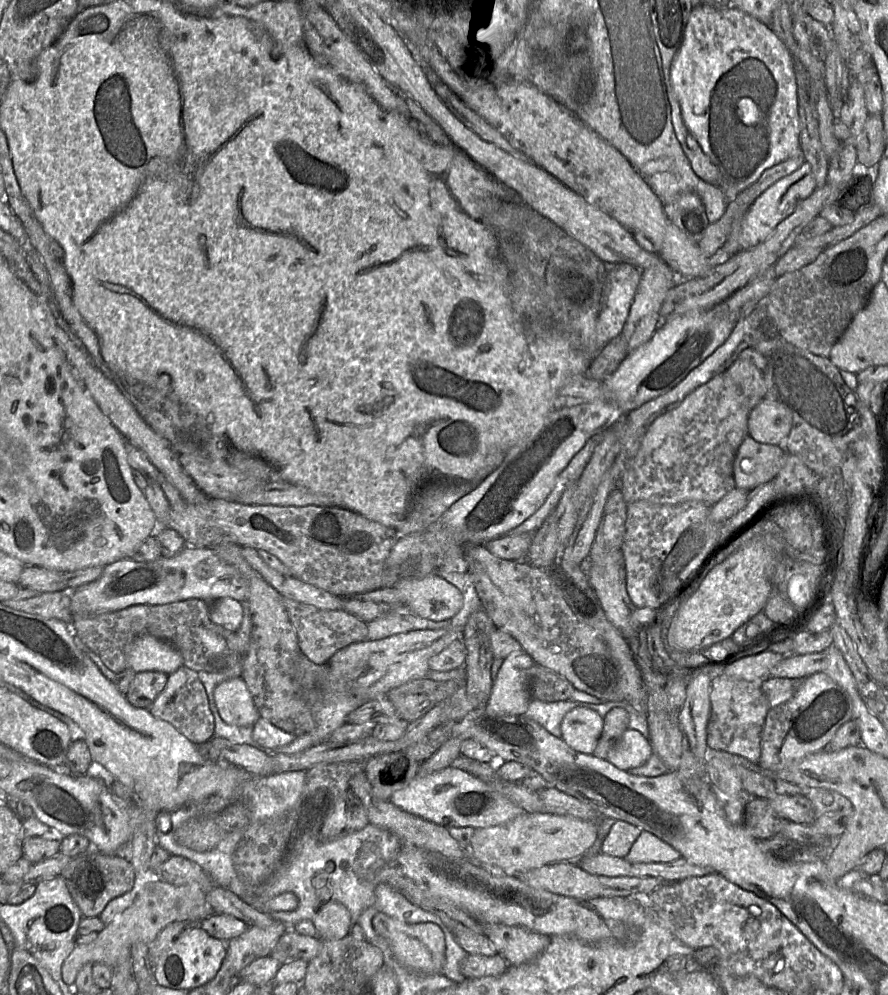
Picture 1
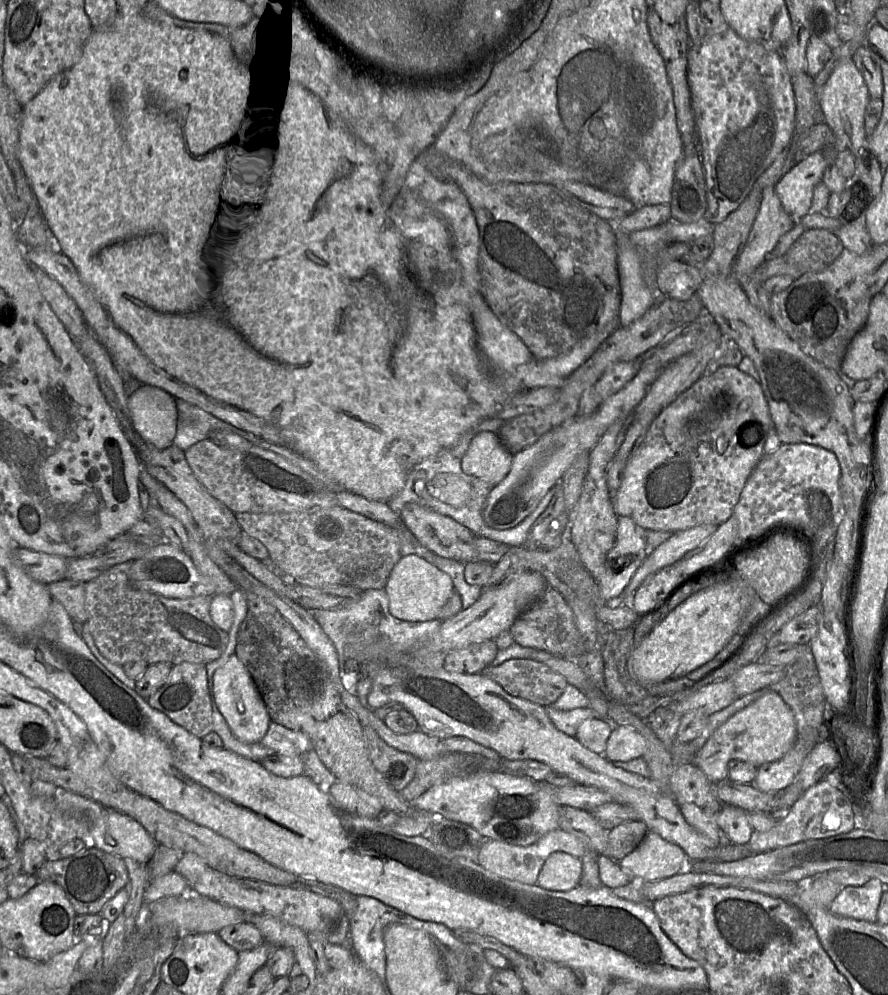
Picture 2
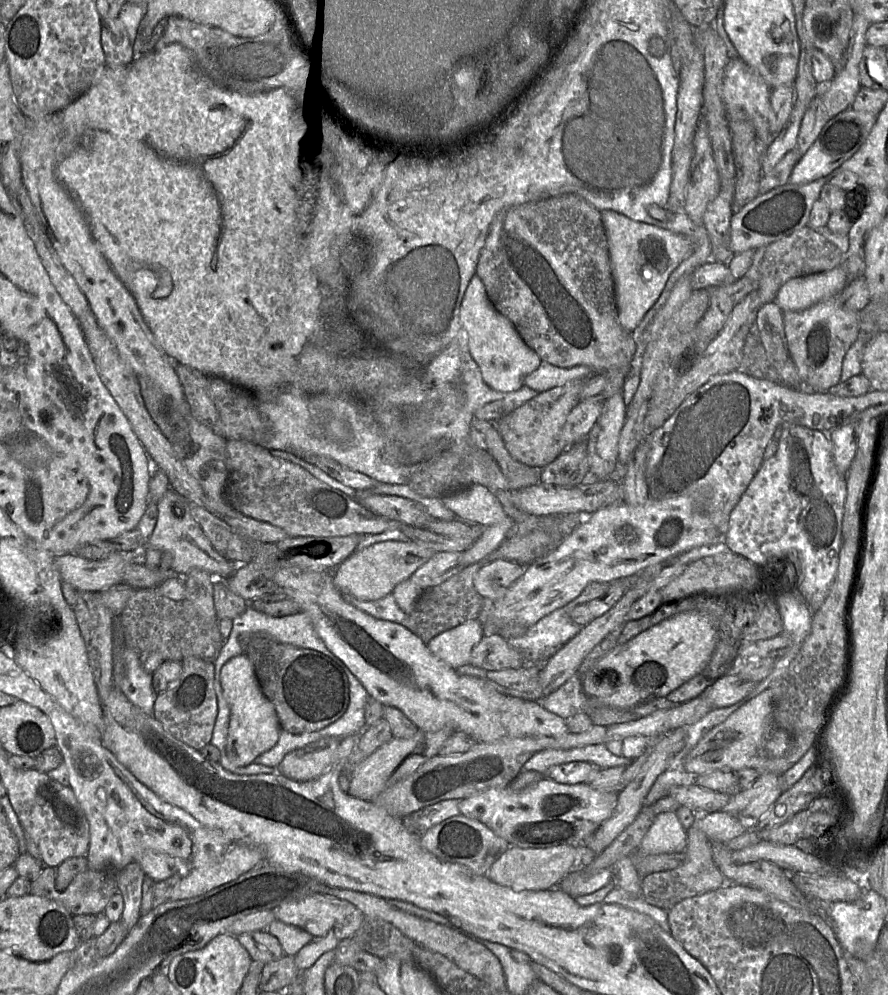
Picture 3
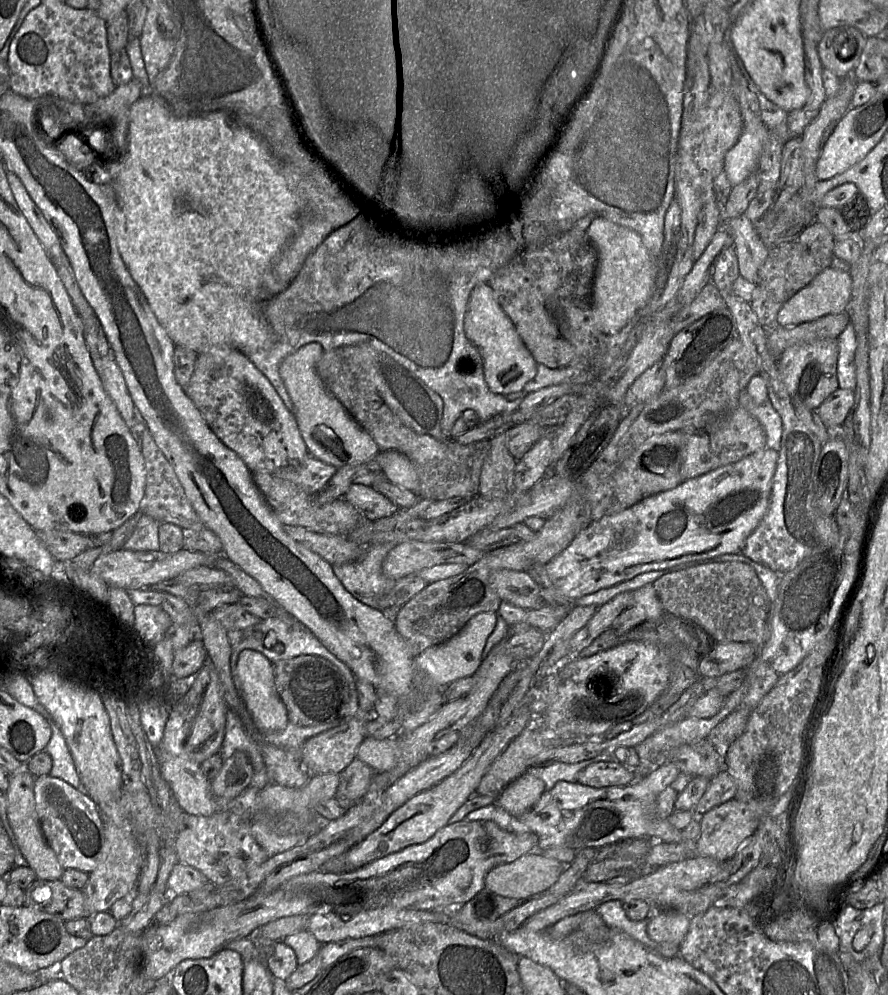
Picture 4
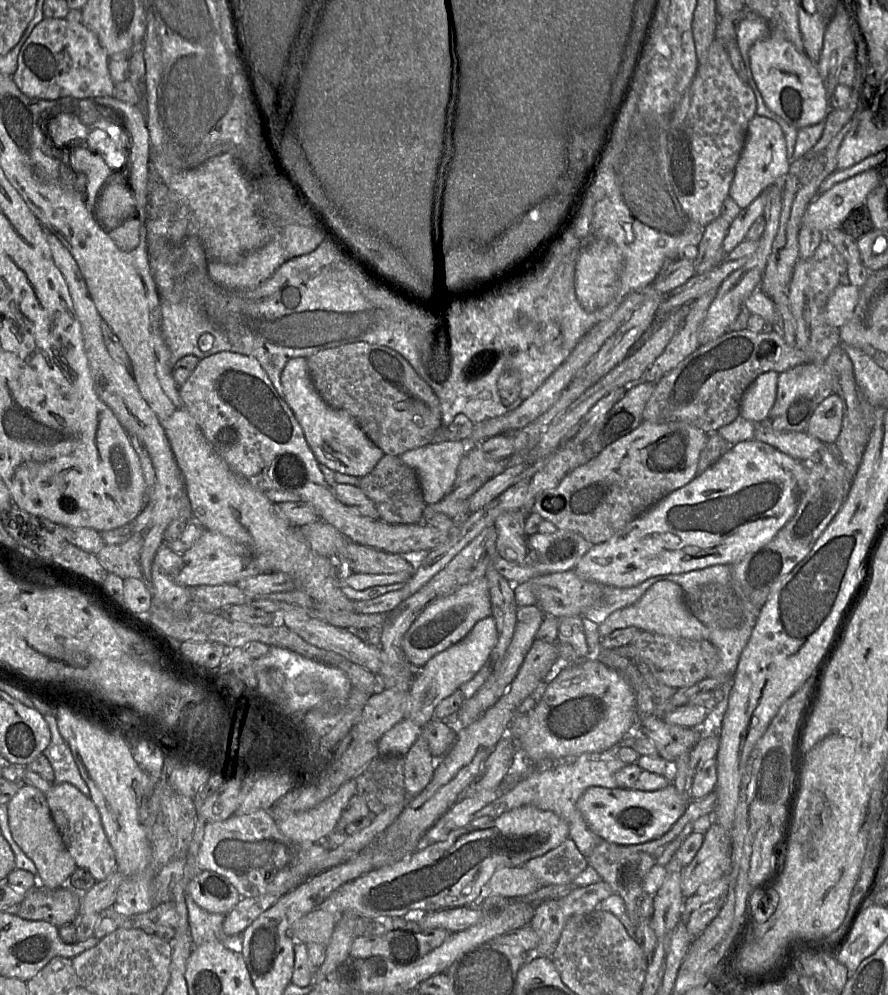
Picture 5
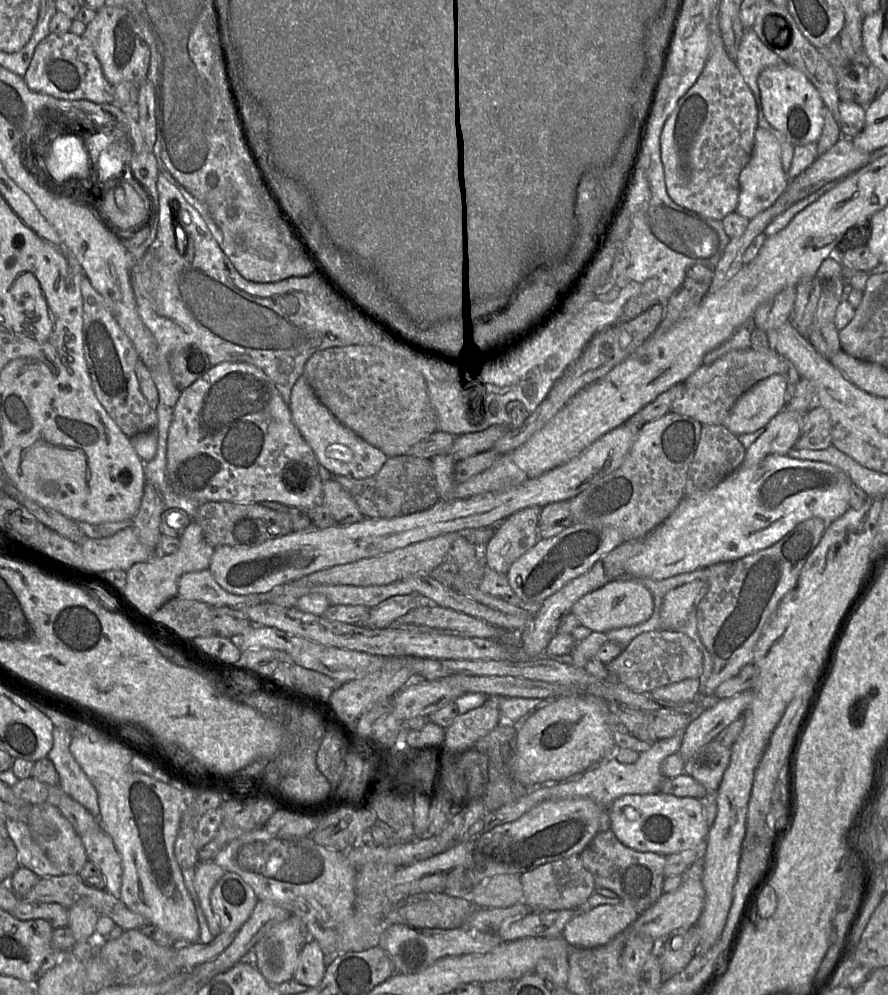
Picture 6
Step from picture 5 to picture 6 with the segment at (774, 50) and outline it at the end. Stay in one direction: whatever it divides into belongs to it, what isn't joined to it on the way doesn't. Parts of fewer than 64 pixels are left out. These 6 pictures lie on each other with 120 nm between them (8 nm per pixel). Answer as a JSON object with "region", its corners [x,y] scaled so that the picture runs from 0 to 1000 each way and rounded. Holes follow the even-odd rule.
{"region":[[[882,63],[860,69],[854,77],[861,119],[895,147],[921,144],[928,128],[929,106],[920,88],[895,67]]]}

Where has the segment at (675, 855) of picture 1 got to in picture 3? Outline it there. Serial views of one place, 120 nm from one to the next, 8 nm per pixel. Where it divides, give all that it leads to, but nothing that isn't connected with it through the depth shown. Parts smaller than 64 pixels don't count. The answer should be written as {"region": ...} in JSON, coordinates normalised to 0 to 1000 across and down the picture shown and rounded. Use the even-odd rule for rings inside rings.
{"region":[[[761,815],[742,818],[729,839],[723,844],[718,857],[724,859],[762,857],[774,850],[774,838]]]}

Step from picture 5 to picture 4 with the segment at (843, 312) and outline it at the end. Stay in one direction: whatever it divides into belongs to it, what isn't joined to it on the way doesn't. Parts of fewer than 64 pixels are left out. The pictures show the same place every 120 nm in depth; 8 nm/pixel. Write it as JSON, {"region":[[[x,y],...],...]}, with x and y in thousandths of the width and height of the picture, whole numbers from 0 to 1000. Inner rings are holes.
{"region":[[[934,267],[882,306],[876,314],[875,325],[882,329],[891,329],[930,317],[948,315],[954,312],[958,292],[959,280],[957,273]]]}

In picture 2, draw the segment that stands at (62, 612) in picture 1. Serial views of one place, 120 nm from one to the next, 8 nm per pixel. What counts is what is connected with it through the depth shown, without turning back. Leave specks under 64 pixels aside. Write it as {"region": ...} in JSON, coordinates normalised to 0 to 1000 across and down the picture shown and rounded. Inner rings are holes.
{"region":[[[71,582],[53,588],[59,602],[72,610],[83,625],[89,626],[98,623],[95,587]]]}

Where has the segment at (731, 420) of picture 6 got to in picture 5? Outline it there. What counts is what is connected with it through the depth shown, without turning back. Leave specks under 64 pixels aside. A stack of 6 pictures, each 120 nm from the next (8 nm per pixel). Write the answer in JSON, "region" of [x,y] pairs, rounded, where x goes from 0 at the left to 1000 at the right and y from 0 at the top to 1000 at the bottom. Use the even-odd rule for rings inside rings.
{"region":[[[874,374],[855,377],[838,394],[832,417],[847,425],[861,423],[873,405],[875,382]]]}

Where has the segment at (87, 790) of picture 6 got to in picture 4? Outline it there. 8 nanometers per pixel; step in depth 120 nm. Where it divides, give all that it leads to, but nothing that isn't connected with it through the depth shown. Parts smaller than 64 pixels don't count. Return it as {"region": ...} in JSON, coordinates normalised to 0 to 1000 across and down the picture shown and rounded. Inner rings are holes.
{"region":[[[55,725],[55,727],[59,732],[59,741],[51,752],[60,765],[55,780],[68,782],[83,792],[93,794],[93,789],[69,733],[61,725]]]}

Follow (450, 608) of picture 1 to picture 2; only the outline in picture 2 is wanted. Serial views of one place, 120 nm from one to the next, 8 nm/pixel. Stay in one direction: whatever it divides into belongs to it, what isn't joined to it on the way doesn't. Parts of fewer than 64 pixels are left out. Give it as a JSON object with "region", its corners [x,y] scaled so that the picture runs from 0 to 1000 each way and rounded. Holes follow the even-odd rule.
{"region":[[[468,558],[453,560],[443,571],[436,594],[440,600],[440,616],[453,623],[479,625],[491,623],[512,591],[508,580]]]}

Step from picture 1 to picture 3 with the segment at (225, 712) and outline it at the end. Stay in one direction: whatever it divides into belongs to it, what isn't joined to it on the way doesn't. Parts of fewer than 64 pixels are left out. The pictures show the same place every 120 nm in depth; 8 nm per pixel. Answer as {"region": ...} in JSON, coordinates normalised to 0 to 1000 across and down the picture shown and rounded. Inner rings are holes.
{"region":[[[269,658],[258,662],[249,672],[248,683],[251,698],[259,710],[259,727],[255,749],[256,762],[264,769],[264,772],[276,771],[286,767],[295,756],[311,749],[318,734],[314,722],[310,710],[296,696],[285,666],[279,660]]]}

